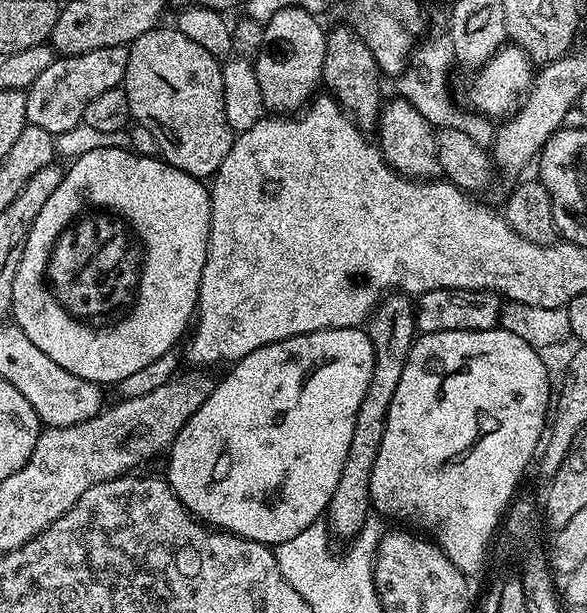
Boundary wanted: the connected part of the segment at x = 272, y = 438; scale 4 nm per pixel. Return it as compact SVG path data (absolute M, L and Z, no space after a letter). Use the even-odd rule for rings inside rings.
M362 327L325 329L296 335L292 339L260 347L252 351L252 355L244 355L244 359L233 362L225 370L227 373L223 375L222 382L219 385L217 382L211 388L208 399L204 399L204 403L190 416L188 423L184 423L168 450L170 466L167 467L165 476L180 503L184 503L186 510L194 514L199 521L213 528L235 533L238 537L252 539L261 545L273 547L288 539L296 539L300 531L315 524L321 518L318 516L321 513L323 516L330 508L332 491L336 491L336 483L340 483L340 471L344 471L344 459L348 459L348 447L352 444L352 427L356 427L356 411L360 411L360 403L364 400L364 393L368 391L373 366L374 348L369 332Z

